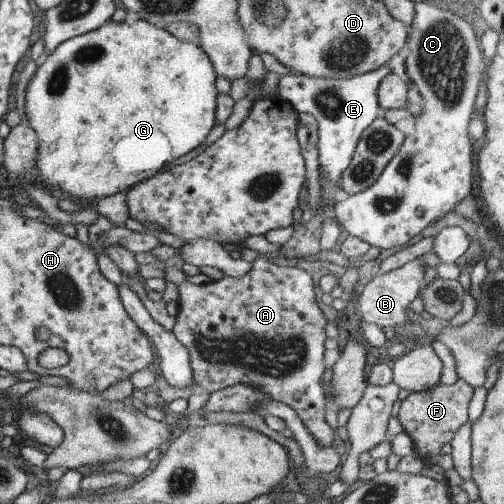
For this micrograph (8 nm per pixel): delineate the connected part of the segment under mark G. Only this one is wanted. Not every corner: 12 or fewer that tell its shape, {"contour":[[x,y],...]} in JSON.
{"contour":[[143,19],[43,55],[35,182],[94,204],[197,148],[215,71]]}

